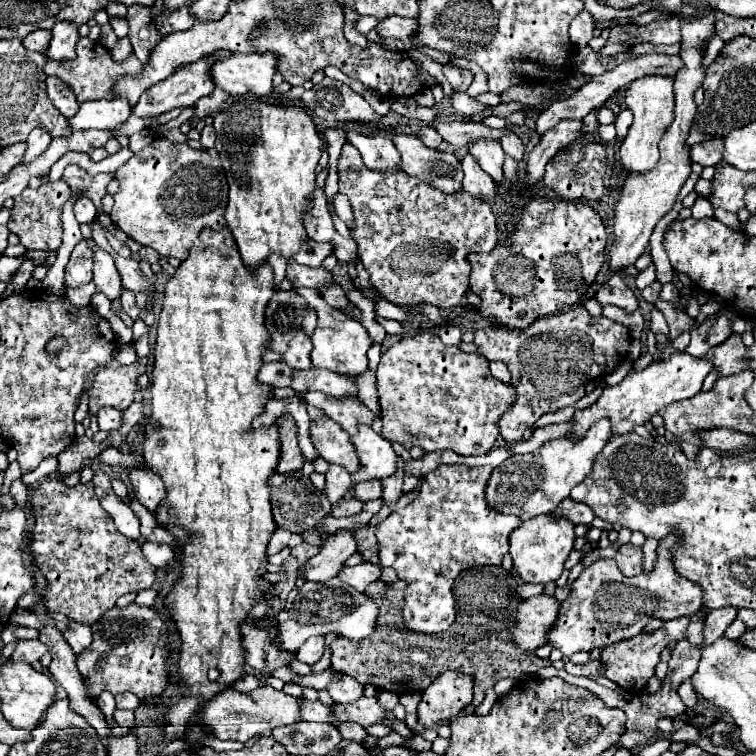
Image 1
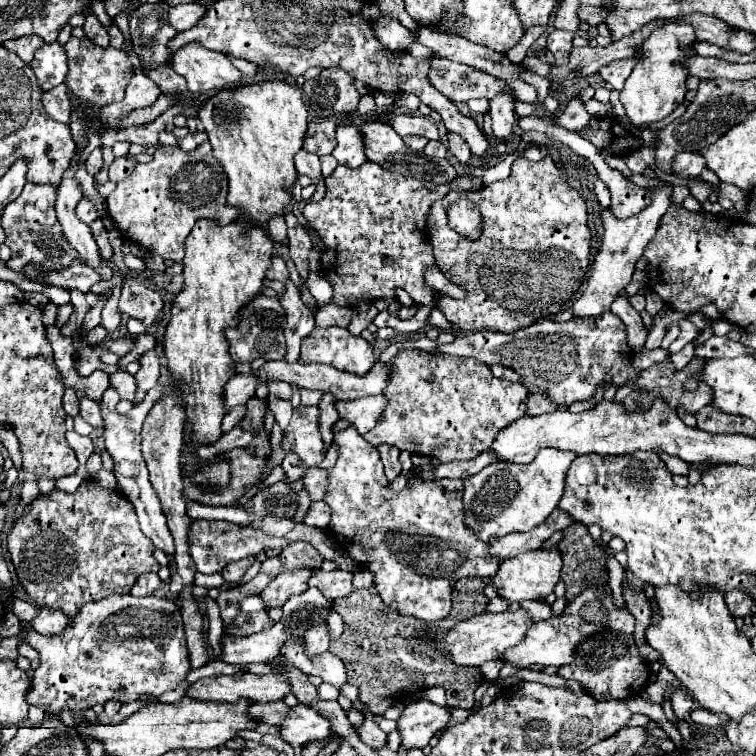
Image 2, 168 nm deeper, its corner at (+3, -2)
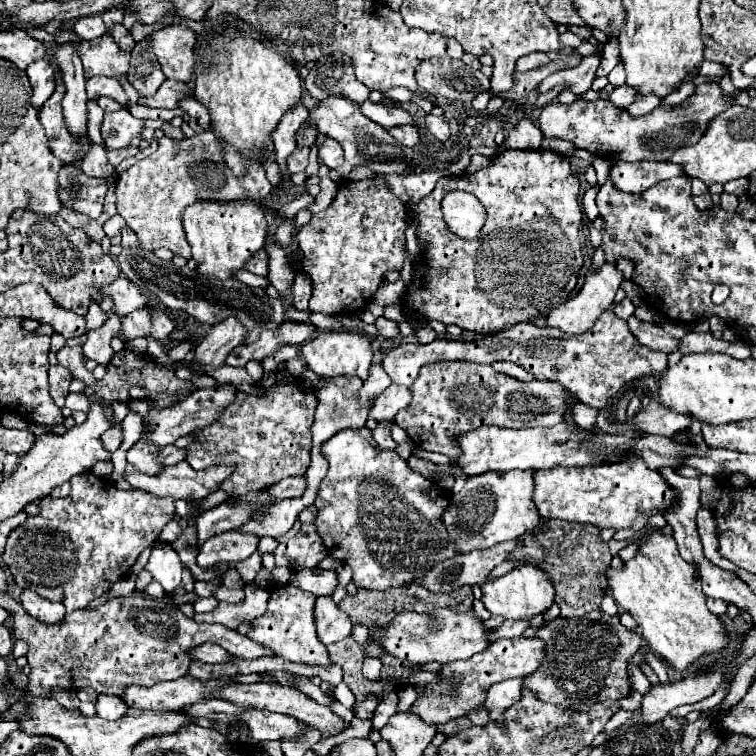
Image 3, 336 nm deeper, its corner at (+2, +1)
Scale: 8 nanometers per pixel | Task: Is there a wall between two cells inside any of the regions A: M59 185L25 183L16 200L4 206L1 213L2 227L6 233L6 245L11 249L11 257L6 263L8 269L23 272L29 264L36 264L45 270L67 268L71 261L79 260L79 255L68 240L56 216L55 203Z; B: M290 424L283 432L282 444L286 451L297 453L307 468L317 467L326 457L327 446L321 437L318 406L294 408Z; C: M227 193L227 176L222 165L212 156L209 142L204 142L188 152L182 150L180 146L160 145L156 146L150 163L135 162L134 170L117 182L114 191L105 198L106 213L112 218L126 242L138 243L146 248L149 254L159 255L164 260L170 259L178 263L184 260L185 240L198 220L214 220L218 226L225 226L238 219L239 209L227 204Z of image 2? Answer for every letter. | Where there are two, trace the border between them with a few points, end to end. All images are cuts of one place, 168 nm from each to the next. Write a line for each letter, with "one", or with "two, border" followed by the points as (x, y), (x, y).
A: one
B: one
C: one

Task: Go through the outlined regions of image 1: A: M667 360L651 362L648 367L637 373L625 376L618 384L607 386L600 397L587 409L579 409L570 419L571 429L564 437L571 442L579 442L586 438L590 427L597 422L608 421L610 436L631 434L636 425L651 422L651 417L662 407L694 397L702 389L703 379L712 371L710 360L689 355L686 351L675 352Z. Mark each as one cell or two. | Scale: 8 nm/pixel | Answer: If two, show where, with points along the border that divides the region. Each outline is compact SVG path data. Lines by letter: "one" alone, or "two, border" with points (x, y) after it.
A: one

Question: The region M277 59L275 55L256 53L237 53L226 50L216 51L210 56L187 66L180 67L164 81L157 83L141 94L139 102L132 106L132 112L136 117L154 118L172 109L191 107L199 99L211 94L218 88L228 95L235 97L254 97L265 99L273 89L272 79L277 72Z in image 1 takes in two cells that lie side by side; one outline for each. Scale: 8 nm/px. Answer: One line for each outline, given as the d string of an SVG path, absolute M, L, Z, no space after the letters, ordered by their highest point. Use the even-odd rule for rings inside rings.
M220 50L212 53L210 56L203 56L202 59L191 63L187 66L180 67L174 71L164 81L157 83L141 94L139 102L132 106L132 112L136 117L154 118L162 113L167 113L172 109L183 109L183 107L191 107L198 102L199 99L211 94L215 90L215 84L211 81L211 76L208 74L208 67L212 65L214 60L224 59L224 56L229 56L230 51Z
M230 52L224 59L214 60L208 67L208 74L215 88L225 91L228 95L235 97L254 97L256 99L265 99L273 89L272 79L277 72L277 59L275 55L256 54L256 53L237 53Z

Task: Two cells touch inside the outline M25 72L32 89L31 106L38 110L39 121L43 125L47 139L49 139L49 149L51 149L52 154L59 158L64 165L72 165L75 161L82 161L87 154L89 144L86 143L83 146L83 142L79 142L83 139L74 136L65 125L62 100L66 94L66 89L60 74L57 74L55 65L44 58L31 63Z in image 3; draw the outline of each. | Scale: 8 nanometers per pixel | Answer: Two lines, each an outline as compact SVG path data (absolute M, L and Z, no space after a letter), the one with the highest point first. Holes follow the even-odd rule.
M44 58L31 63L25 72L32 89L31 106L35 110L41 110L55 90L57 69L51 61Z
M60 74L56 75L55 90L47 99L45 105L38 110L39 121L49 139L49 149L64 165L72 165L75 161L82 161L87 154L89 144L83 146L83 139L74 136L65 125L62 100L66 94Z

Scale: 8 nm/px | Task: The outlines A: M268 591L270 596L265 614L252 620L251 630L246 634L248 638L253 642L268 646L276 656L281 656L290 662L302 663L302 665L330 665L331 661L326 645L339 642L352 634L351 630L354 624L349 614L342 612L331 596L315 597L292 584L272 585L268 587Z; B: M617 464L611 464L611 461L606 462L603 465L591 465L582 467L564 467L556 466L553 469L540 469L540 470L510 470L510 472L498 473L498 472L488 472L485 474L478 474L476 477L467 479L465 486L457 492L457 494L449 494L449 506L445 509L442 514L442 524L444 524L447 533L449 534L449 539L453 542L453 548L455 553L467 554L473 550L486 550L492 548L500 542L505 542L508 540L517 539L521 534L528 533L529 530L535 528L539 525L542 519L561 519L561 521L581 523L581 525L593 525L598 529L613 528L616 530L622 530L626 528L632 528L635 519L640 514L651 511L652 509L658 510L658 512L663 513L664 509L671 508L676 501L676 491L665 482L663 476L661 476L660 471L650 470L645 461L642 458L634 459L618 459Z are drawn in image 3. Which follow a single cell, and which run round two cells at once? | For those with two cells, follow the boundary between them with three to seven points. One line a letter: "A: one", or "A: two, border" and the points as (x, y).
A: two, border (316, 597), (313, 606), (316, 636), (326, 644)
B: two, border (534, 471), (531, 501), (542, 518)

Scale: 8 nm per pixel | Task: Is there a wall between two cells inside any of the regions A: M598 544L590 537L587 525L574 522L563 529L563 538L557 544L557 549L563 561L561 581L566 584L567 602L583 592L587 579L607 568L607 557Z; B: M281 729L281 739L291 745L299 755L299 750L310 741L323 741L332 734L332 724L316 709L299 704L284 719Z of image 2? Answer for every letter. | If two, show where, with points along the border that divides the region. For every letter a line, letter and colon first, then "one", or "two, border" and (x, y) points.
A: one
B: one

